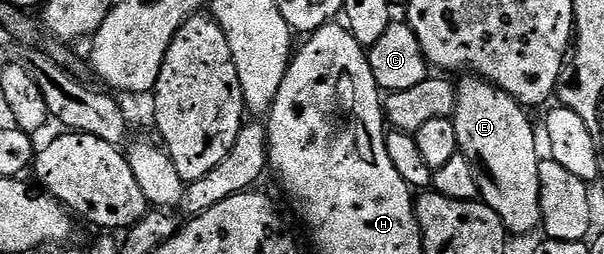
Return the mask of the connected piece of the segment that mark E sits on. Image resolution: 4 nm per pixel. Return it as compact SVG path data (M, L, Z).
M476 75L462 77L465 78L456 82L457 98L451 120L458 150L477 171L480 200L499 215L510 234L536 230L541 224L539 167L543 160L542 154L537 154L538 130L533 130L523 106L499 86Z

